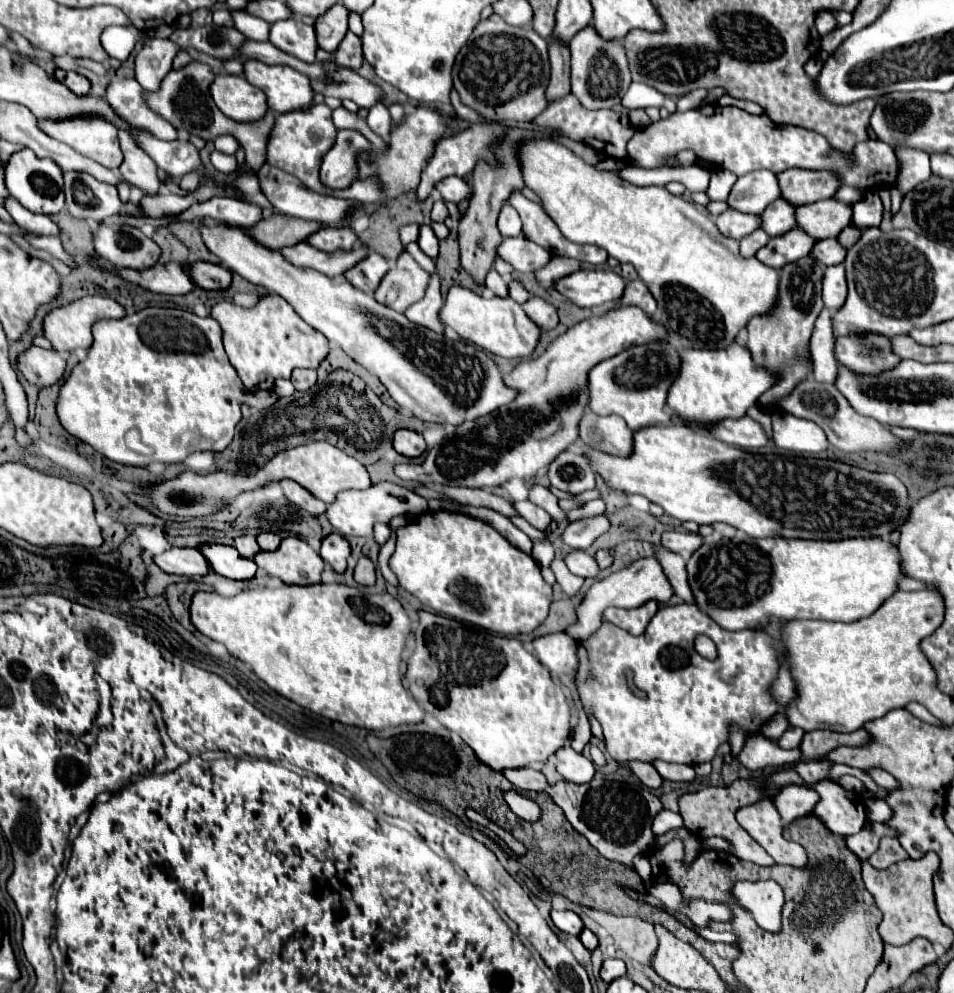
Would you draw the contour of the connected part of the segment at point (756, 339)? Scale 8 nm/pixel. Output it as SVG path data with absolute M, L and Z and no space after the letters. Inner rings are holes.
M812 256L800 258L800 260L792 262L792 264L786 264L780 270L780 298L778 298L776 310L772 314L768 314L768 316L752 318L750 324L748 324L748 344L746 346L750 346L752 360L758 366L762 366L768 372L778 376L778 382L758 398L758 406L762 406L768 412L778 410L778 408L774 408L774 400L782 400L782 396L788 396L794 390L794 384L800 384L802 380L806 380L810 376L810 336L812 336L814 320L818 318L818 312L824 308L822 296L820 296L822 274L824 274L824 266L814 262Z

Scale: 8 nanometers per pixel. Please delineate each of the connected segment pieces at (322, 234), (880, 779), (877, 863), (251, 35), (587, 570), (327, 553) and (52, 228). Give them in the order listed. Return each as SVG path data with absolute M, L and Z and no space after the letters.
M320 228L306 240L310 246L322 252L336 252L336 250L350 250L356 242L356 234L350 228Z
M870 768L865 772L880 786L880 788L894 788L896 786L896 780L892 774L888 774L886 770L881 768Z
M882 836L882 838L880 838L880 848L868 858L868 862L870 862L874 868L882 870L882 868L888 868L890 864L896 864L898 860L906 860L906 858L908 858L908 854L906 854L906 850L898 844L896 838Z
M230 10L235 28L242 30L248 39L255 41L267 41L269 38L270 24L262 18L250 16L246 10Z
M574 550L564 560L566 560L566 566L570 568L570 572L574 572L576 576L582 576L582 578L590 578L590 576L594 578L600 570L594 556L590 556L584 550Z
M328 534L322 540L322 548L320 548L320 556L324 562L328 562L334 572L344 574L346 570L346 560L350 556L350 544L342 534Z
M6 196L4 208L14 218L14 222L20 228L28 230L28 232L34 232L34 234L40 234L40 236L56 236L56 238L60 238L60 234L62 234L60 228L58 228L58 224L54 224L50 220L50 216L46 216L46 214L34 214L30 210L22 208L18 204L18 200L14 200L12 196Z

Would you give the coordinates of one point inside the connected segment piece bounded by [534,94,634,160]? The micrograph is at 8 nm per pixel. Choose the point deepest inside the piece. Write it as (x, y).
(567, 115)

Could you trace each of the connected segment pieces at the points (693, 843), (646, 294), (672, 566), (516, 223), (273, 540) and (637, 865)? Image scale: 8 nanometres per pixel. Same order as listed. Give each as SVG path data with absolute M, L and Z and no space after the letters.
M678 828L678 830L670 830L670 832L662 834L662 836L658 836L658 838L656 838L656 846L664 846L664 844L668 844L668 842L674 840L674 838L684 838L684 848L686 848L686 858L684 858L684 862L690 864L690 862L698 856L698 852L700 852L700 848L702 848L700 840L698 840L692 832L688 832L686 828Z
M632 280L632 282L626 284L626 292L614 304L614 308L622 308L622 306L638 306L650 318L654 318L654 312L656 312L656 300L654 300L654 296L650 294L650 290L646 288L646 284L642 280Z
M654 546L654 548L656 548L654 556L660 562L662 570L666 572L666 578L670 580L674 594L684 598L686 602L692 602L692 592L686 582L686 560L680 554L674 554L670 550L660 550L660 546Z
M504 204L502 212L500 212L498 228L500 228L500 232L502 232L504 238L520 236L520 232L522 232L522 222L520 222L518 212L514 212L514 208L510 208L510 204Z
M274 532L258 534L258 544L260 544L262 550L276 550L280 546L280 542L282 542L282 538L278 534L274 534Z
M638 854L638 856L634 858L634 870L640 874L642 882L648 886L648 884L650 884L650 864L648 864L648 860L646 860L644 854Z

